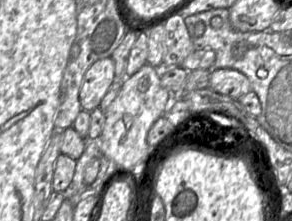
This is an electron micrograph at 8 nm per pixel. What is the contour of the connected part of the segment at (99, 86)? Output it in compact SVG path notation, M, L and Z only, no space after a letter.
M111 57L95 61L86 71L79 100L83 110L93 111L115 81L115 64Z

